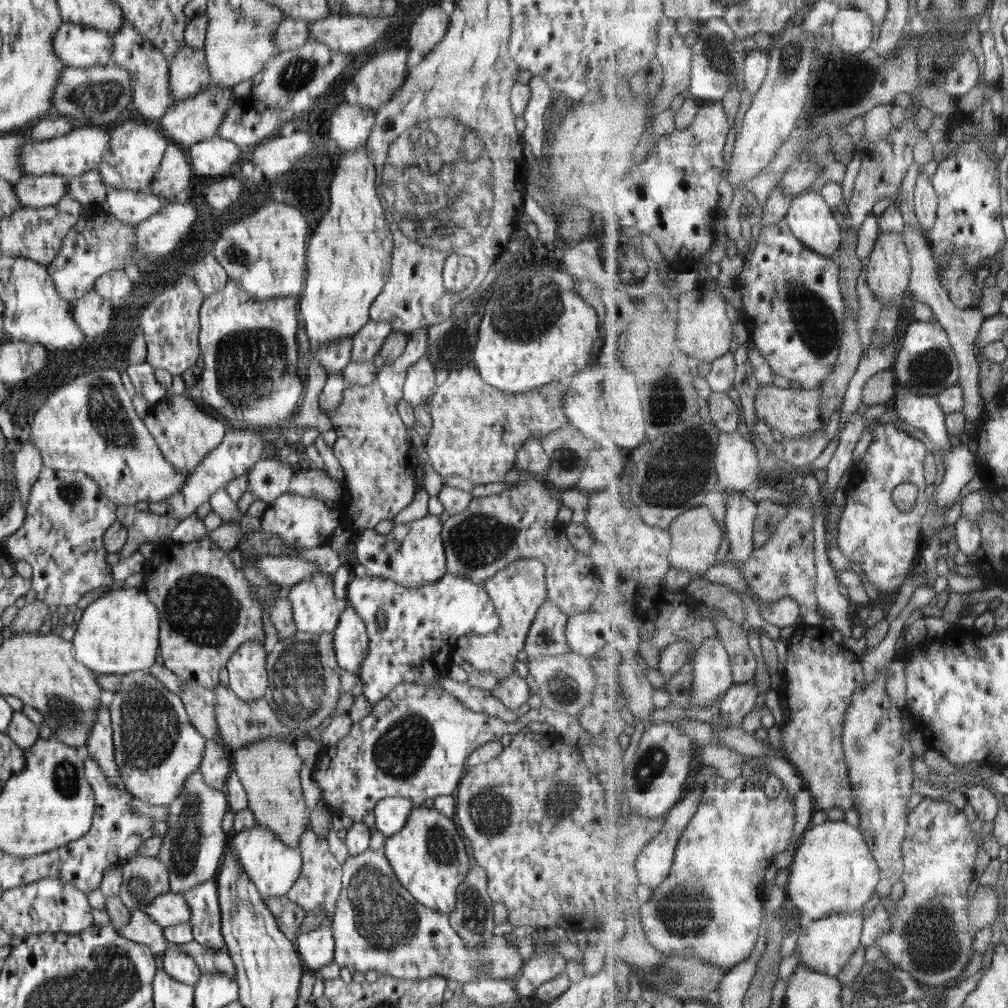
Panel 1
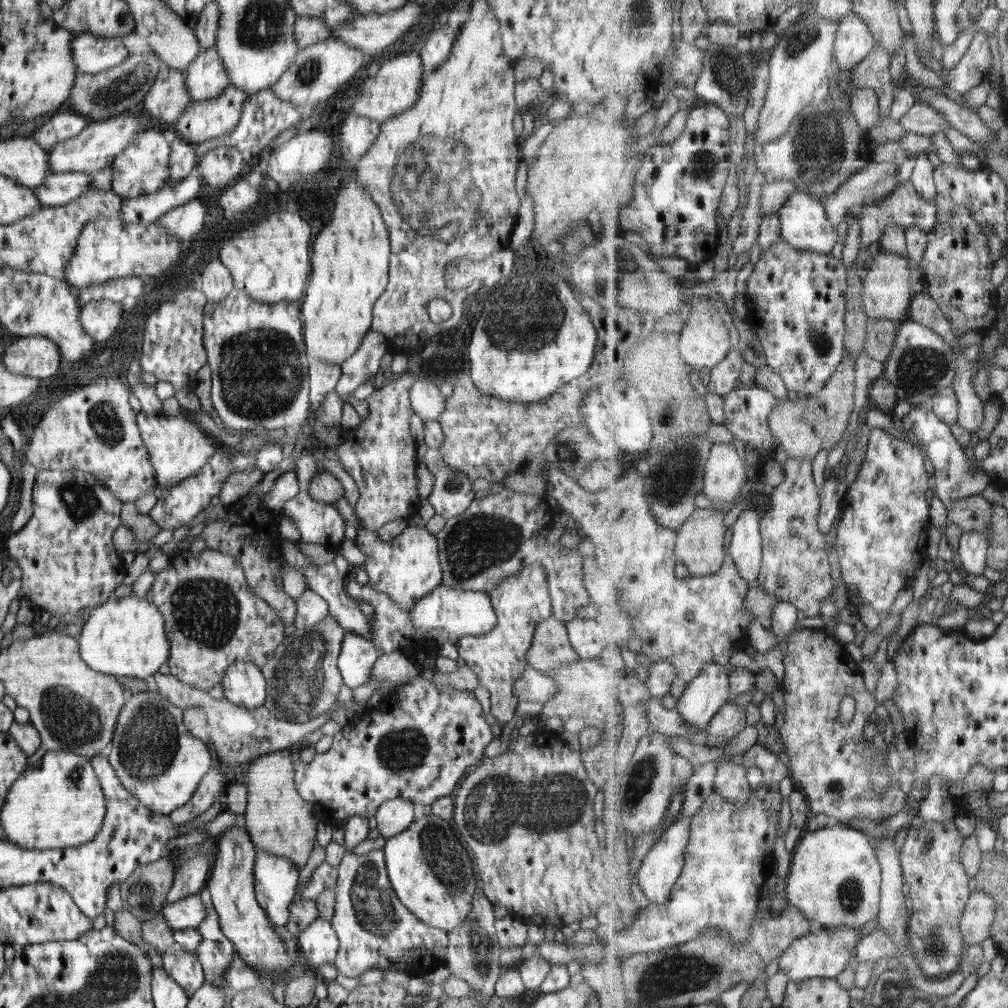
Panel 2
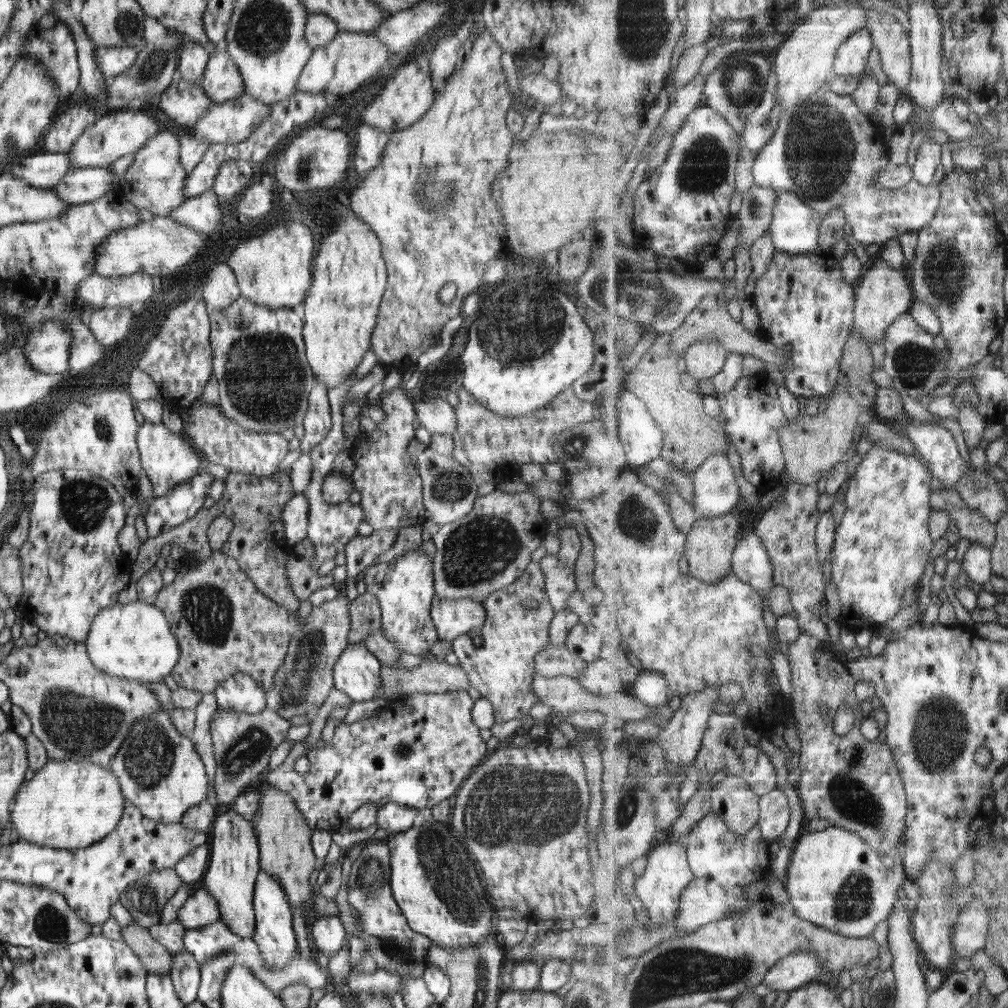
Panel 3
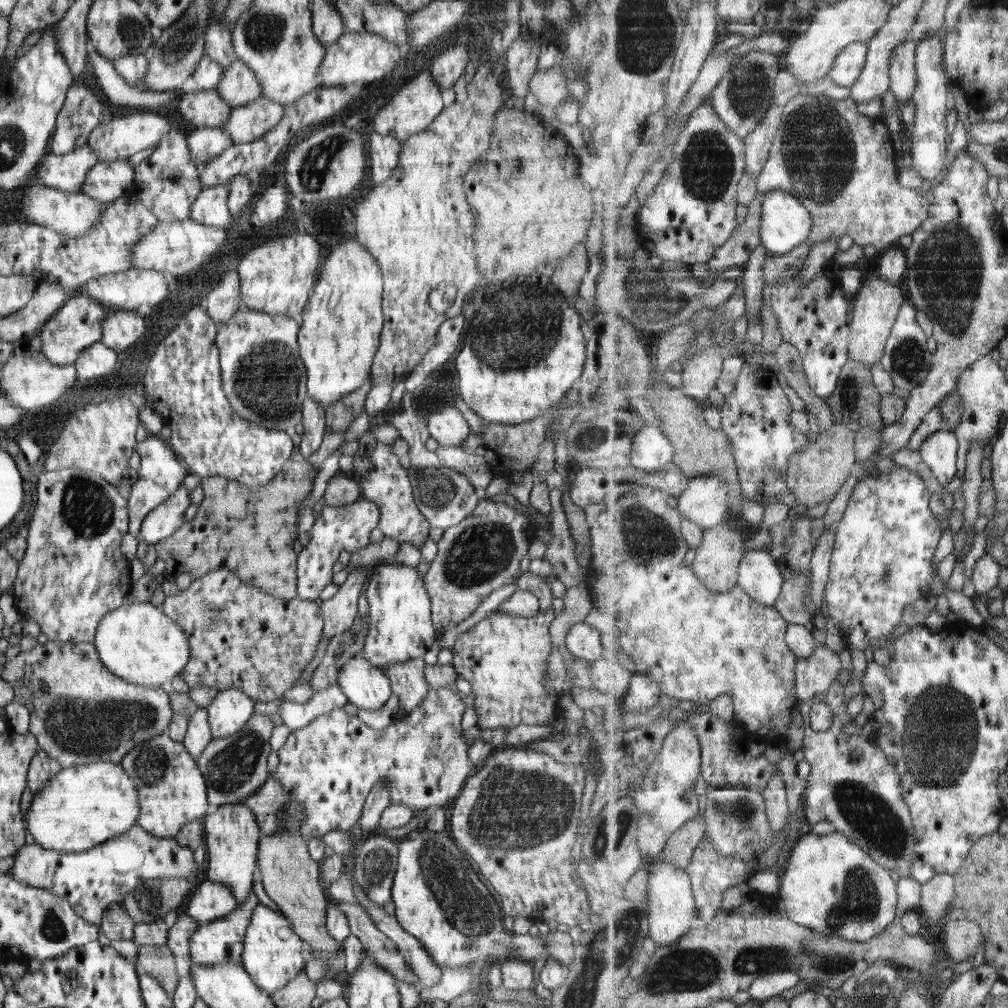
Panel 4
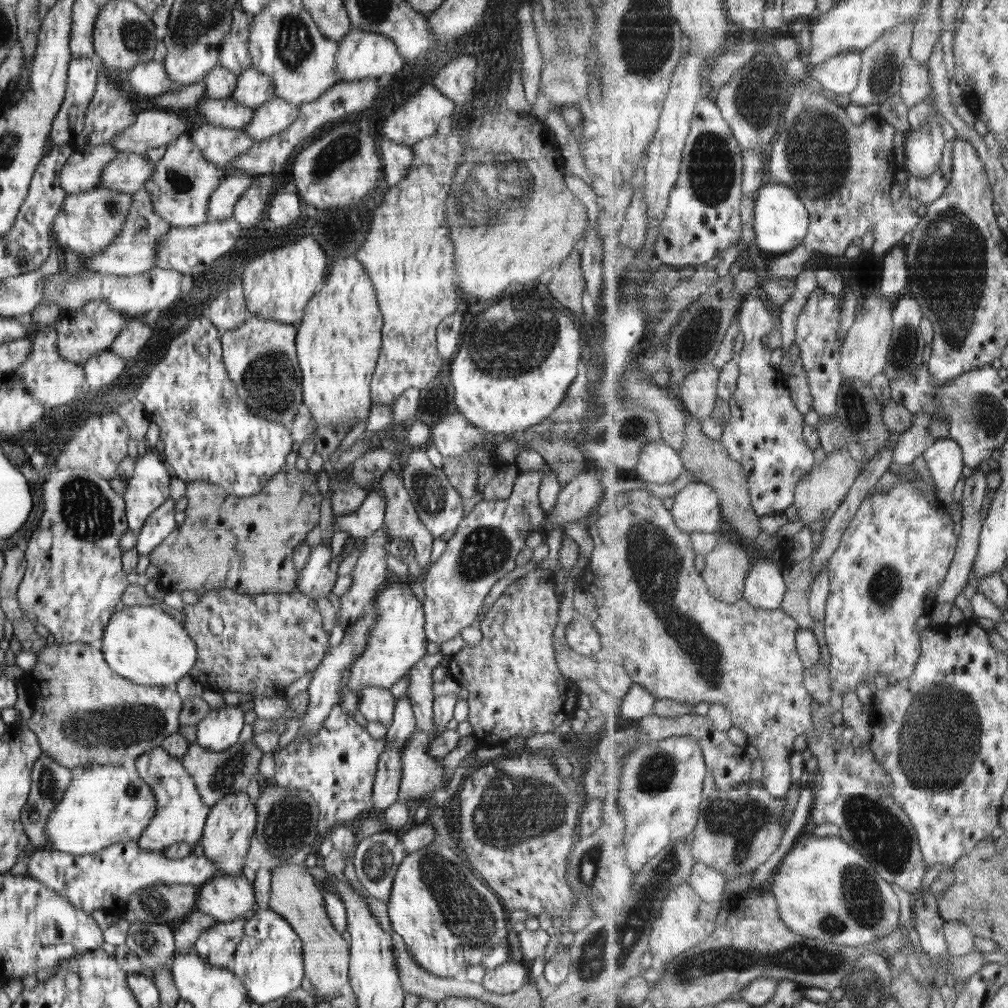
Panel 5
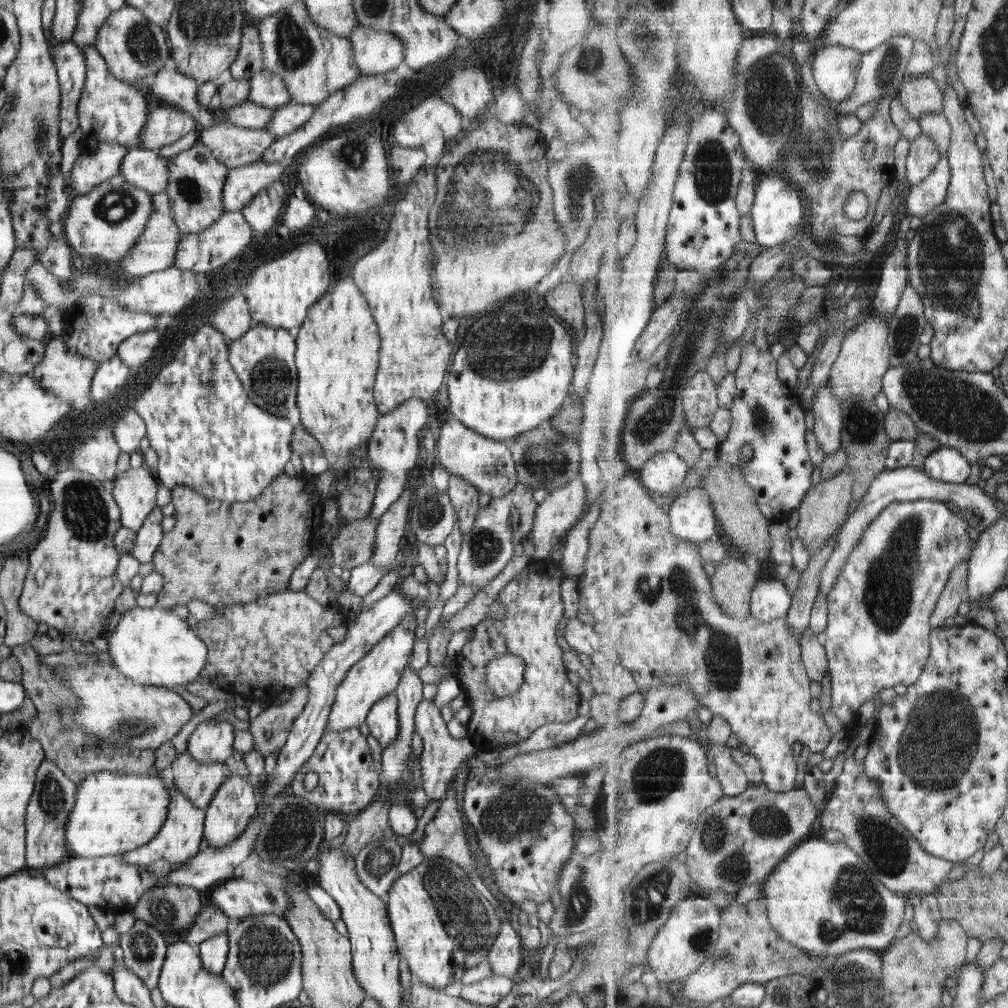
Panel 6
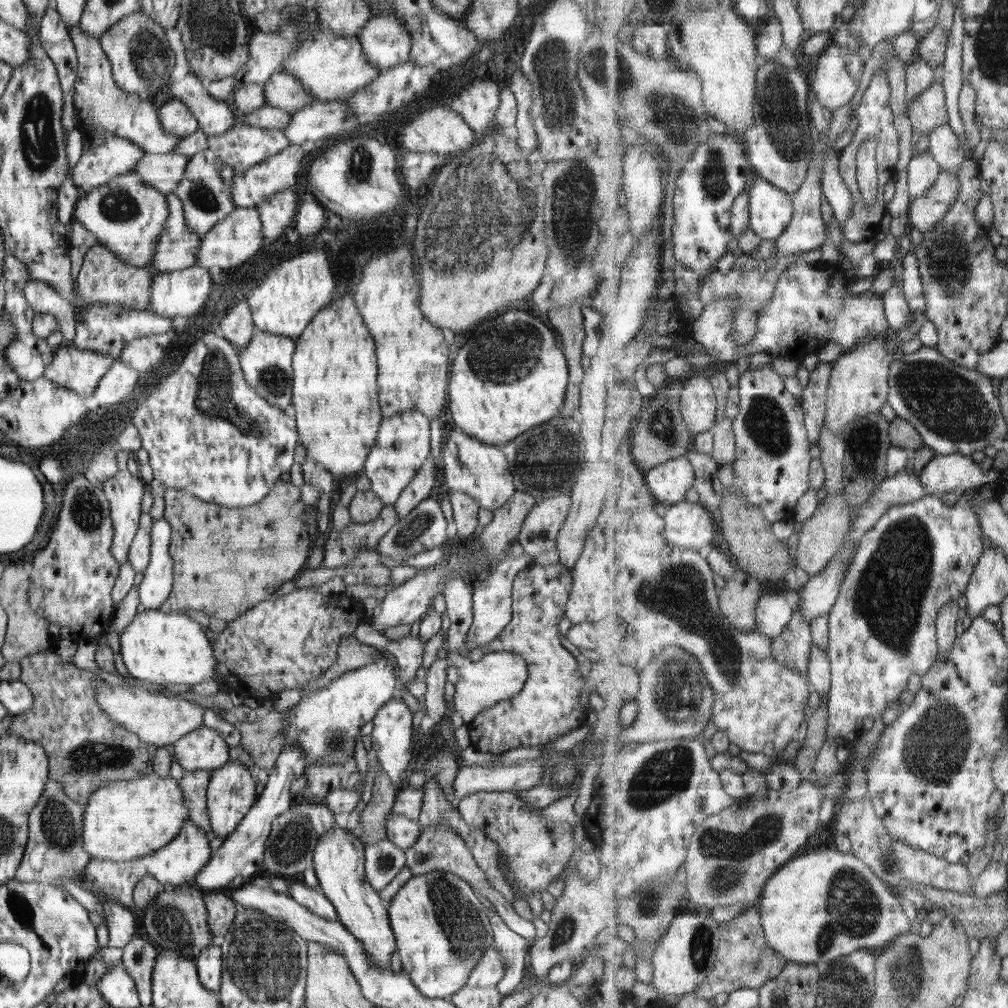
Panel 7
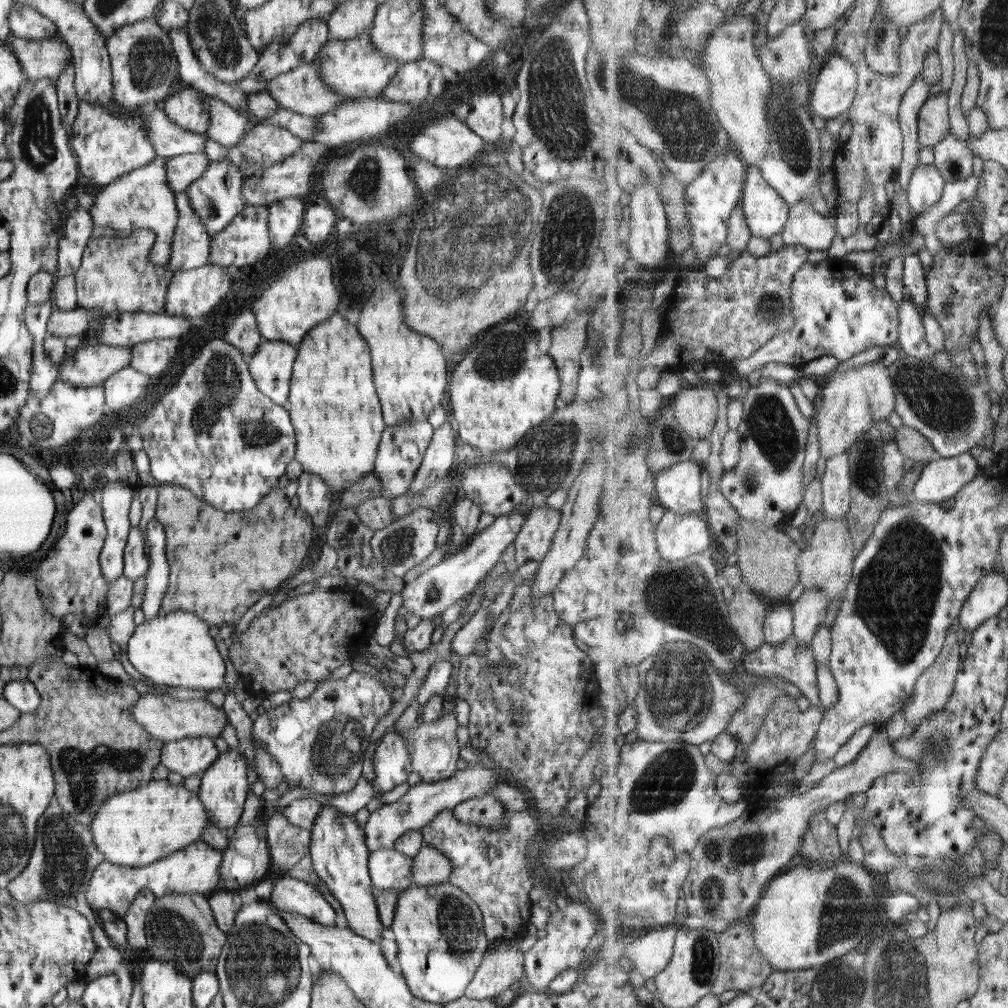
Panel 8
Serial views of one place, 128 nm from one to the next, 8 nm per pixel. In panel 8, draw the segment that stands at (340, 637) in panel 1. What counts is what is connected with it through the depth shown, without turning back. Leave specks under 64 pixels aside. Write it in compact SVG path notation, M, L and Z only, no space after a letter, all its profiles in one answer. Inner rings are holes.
M393 726L381 739L382 741L376 747L373 758L374 780L372 780L371 785L376 795L383 795L386 792L392 791L399 784L407 782L408 775L413 771L412 761L410 761L410 755L408 755L408 747L406 747L407 738L404 738L402 734L398 734Z

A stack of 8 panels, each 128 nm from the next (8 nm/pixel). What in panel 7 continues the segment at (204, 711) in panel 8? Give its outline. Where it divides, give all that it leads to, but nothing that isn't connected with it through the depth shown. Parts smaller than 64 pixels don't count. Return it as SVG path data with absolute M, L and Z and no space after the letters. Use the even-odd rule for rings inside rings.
M142 683L135 686L99 684L95 688L95 700L111 722L128 733L136 734L140 740L157 747L172 745L203 725L204 706L194 703L190 696L152 694L143 688Z

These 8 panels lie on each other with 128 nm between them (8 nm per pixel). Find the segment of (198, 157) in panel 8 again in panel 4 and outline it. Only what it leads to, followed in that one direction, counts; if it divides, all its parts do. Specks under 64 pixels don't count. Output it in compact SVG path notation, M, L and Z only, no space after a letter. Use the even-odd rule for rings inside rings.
M127 160L98 161L86 174L79 193L100 203L110 204L130 193L133 168Z

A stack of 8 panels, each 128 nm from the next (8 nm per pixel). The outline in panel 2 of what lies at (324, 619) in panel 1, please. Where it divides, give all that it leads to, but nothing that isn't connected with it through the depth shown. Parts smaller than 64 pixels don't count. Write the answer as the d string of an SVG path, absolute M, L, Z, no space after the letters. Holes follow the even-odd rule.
M306 589L296 600L296 618L294 624L296 629L314 629L329 614L329 606L323 596L316 591Z

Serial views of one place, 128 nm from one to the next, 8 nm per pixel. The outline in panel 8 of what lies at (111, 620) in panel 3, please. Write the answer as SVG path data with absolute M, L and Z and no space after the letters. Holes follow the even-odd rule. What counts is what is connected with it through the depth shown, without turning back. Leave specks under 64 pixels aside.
M172 611L168 614L158 614L152 619L146 619L135 626L134 633L128 641L126 650L126 665L136 676L148 679L162 687L185 687L187 689L203 689L213 691L225 685L226 662L220 656L215 638L209 634L209 623L202 620L194 612Z

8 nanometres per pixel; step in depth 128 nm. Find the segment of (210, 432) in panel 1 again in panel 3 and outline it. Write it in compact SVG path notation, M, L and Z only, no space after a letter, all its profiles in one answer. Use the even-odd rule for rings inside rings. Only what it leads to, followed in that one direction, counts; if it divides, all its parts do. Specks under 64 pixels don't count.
M145 420L139 426L136 442L141 466L152 483L154 498L161 497L175 486L198 475L204 466L202 455L188 439L184 439L184 434L173 432L162 422L154 424Z

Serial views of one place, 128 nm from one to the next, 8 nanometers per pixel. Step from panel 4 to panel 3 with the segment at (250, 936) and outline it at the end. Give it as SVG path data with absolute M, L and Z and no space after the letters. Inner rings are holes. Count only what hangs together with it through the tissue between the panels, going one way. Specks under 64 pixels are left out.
M259 871L253 892L253 905L256 915L256 934L252 939L260 950L264 965L272 969L282 969L295 956L298 942L292 927L292 907L288 903L286 891L278 881L278 877L274 877L268 871Z

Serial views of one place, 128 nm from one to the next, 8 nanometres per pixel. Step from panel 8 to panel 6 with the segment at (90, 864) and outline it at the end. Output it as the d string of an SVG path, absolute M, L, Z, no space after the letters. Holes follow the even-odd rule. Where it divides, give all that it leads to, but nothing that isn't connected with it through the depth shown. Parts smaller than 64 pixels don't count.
M44 759L36 771L36 785L26 809L26 865L24 870L37 874L48 865L54 865L73 856L66 844L66 819L75 802L77 785L64 775L54 761Z

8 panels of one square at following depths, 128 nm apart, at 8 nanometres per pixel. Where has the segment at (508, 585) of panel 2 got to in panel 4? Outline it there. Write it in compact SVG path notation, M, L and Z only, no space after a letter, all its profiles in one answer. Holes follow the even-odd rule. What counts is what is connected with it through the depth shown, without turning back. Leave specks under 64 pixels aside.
M529 571L518 578L516 586L517 590L528 590L540 599L540 612L536 616L516 617L496 608L485 619L460 633L452 648L453 668L460 679L472 685L481 728L510 730L520 724L539 726L562 712L560 695L549 693L542 686L542 682L547 681L554 690L549 675L544 675L551 653L549 628L556 616L552 592L541 577Z

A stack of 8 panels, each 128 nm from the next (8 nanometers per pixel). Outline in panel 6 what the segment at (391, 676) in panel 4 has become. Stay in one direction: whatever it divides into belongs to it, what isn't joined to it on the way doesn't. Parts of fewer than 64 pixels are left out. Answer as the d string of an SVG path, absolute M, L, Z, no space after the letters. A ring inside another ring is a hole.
M423 699L416 708L415 730L422 737L423 751L420 756L422 786L429 797L429 804L438 801L447 792L449 783L454 778L460 763L475 756L478 749L473 745L469 736L456 740L450 736L447 724L444 722L440 709L432 701Z

